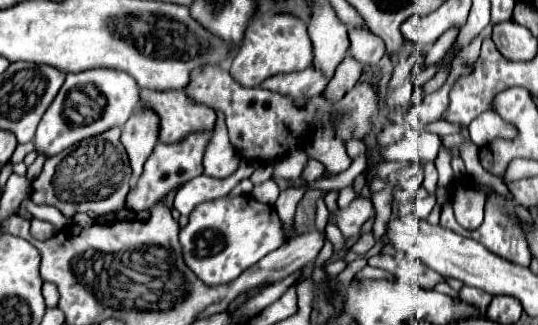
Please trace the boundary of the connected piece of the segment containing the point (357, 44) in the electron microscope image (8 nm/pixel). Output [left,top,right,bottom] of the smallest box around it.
[349,24,385,66]

